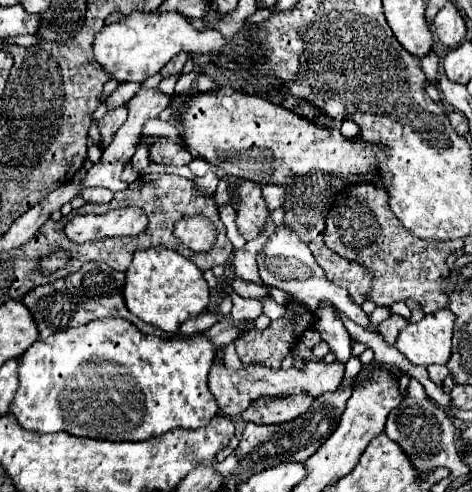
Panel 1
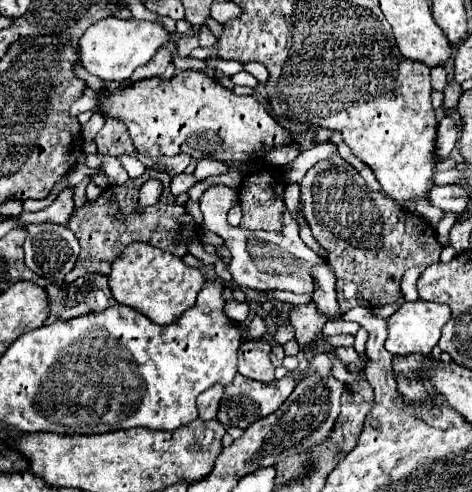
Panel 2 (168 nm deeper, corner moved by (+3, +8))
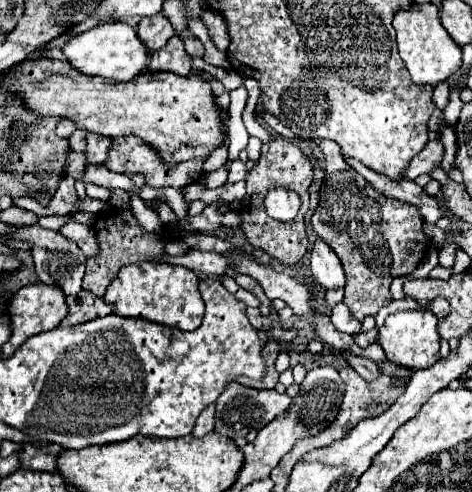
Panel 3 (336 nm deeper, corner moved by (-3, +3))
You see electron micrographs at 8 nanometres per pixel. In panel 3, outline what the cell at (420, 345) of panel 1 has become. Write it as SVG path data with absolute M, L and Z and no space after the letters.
M413 309L413 311L399 311L395 315L389 315L385 325L379 329L377 343L385 349L387 359L411 369L425 369L435 365L439 361L439 317L431 309Z

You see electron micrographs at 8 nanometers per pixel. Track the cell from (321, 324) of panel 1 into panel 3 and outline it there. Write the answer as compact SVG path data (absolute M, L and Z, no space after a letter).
M315 241L315 249L311 253L311 273L323 289L341 289L345 287L345 273L339 257L323 243Z

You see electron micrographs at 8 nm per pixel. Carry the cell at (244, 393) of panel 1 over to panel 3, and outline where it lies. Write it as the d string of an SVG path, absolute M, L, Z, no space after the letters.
M215 403L207 409L203 409L203 413L197 417L197 423L195 423L195 429L193 429L193 435L195 437L203 437L207 433L211 433L215 427Z

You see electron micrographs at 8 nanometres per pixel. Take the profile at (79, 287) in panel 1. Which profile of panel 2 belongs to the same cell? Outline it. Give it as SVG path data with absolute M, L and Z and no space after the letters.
M87 274L65 286L49 284L47 292L51 304L51 316L47 318L47 324L71 320L91 312L103 312L115 304L109 292L107 276L103 274Z

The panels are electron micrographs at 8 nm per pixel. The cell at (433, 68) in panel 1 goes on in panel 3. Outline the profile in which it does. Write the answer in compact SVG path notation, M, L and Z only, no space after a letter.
M447 81L439 83L439 93L433 93L433 101L439 109L447 107L447 103L449 103L449 83Z

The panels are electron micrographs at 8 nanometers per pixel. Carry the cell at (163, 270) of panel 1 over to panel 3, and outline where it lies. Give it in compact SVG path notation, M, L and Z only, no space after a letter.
M155 261L125 265L115 281L111 281L111 285L107 287L103 299L115 305L117 315L141 317L167 327L177 327L181 331L197 329L205 311L203 299L199 297L199 277L187 267Z

